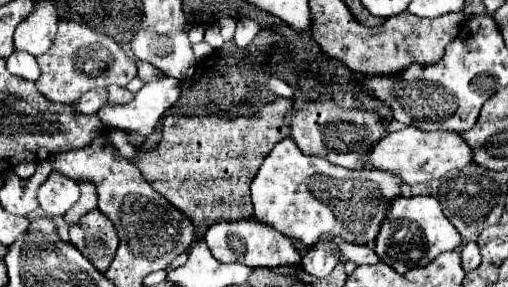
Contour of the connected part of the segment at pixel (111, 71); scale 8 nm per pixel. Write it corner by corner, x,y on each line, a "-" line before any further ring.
59,20
53,46
45,54
37,56
37,64
41,68
41,76
35,82
37,90
49,100
61,104
73,104
77,102
77,98
81,98
81,94
93,88
111,84
127,86
129,80
137,76
135,62
117,46
113,38
97,34
91,28
69,20

